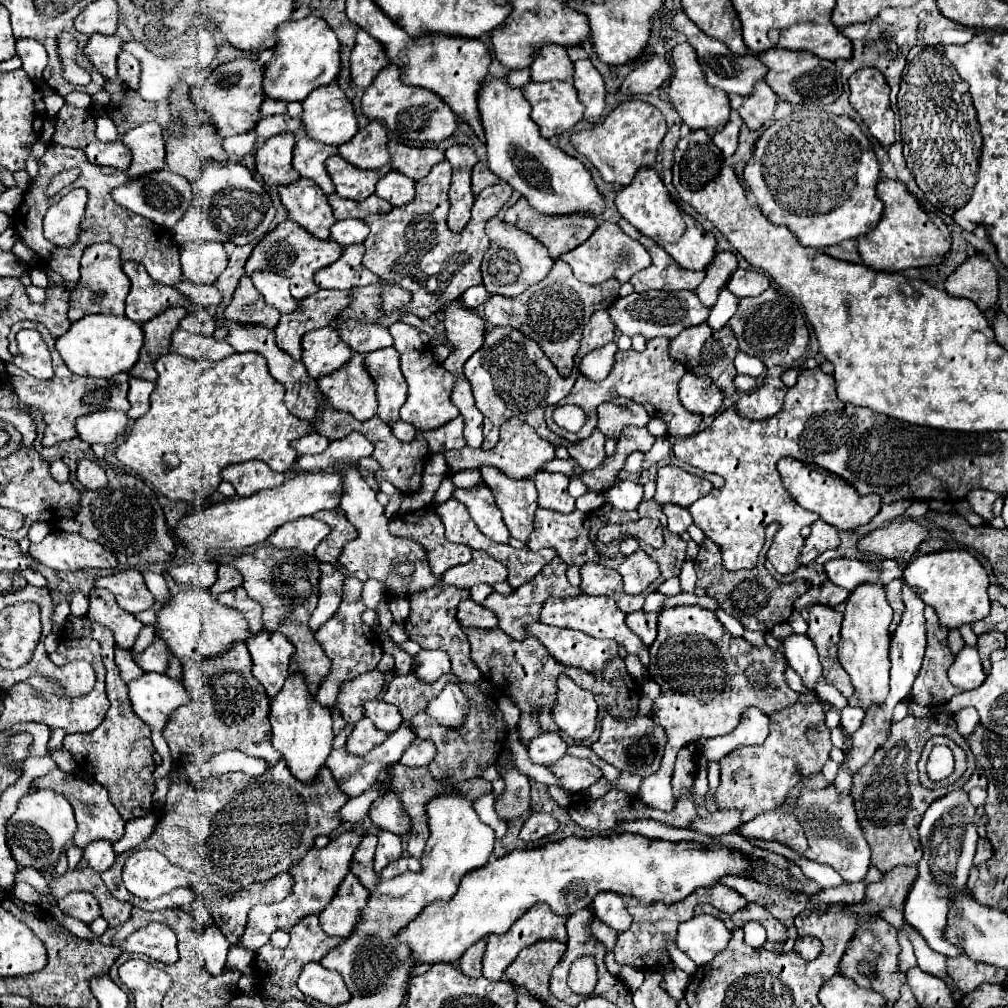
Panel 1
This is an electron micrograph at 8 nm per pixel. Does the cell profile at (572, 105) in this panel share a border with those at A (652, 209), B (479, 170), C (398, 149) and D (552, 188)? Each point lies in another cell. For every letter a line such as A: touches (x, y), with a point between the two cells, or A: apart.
A: apart
B: apart
C: apart
D: touches (530, 117)

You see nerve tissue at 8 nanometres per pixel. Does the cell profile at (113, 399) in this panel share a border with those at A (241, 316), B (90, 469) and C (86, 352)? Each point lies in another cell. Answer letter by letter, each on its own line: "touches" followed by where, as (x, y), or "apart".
A: apart
B: apart
C: touches (76, 373)

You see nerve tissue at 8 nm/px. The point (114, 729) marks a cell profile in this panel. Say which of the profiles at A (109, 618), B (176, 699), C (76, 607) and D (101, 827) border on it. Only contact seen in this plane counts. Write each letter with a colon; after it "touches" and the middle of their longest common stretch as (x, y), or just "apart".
A: touches (104, 626)
B: touches (141, 718)
C: touches (77, 616)
D: touches (110, 801)

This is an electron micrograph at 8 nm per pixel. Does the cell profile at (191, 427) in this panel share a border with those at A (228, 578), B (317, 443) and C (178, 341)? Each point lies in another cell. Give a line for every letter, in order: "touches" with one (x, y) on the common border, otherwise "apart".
A: apart
B: touches (294, 441)
C: touches (201, 358)

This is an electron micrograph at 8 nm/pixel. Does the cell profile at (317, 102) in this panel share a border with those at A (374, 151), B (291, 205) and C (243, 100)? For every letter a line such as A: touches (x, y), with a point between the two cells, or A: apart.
A: touches (350, 139)
B: apart
C: apart

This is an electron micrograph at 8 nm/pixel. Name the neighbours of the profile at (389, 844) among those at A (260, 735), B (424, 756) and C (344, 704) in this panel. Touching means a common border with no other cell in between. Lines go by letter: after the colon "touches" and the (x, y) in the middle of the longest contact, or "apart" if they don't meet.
A: apart
B: apart
C: apart

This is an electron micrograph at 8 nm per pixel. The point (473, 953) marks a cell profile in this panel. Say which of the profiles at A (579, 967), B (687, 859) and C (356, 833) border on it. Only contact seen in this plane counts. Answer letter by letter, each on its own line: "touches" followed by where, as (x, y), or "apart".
A: apart
B: touches (469, 947)
C: apart

